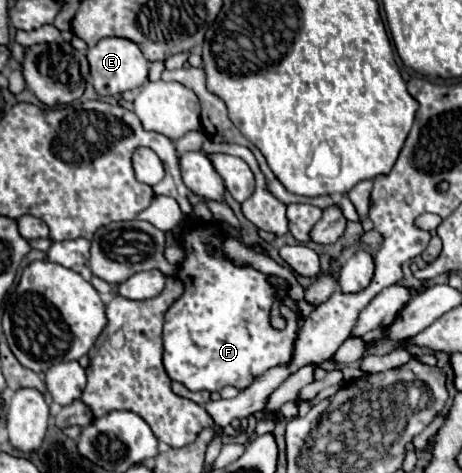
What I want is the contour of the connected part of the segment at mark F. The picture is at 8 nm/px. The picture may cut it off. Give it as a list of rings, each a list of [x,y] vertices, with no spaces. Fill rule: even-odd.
[[[217,226],[211,228],[211,236],[185,236],[183,238],[187,258],[179,266],[179,276],[189,280],[189,284],[185,284],[183,296],[167,310],[165,324],[163,324],[165,370],[171,380],[185,384],[193,392],[197,390],[219,392],[225,386],[235,386],[237,390],[243,390],[243,386],[249,386],[263,370],[289,362],[291,342],[295,342],[297,318],[291,308],[281,306],[281,316],[285,318],[283,330],[277,330],[271,326],[273,298],[275,296],[285,298],[285,292],[273,288],[267,282],[267,276],[261,274],[259,270],[231,264],[217,248],[221,240],[223,240],[223,234],[219,232]]]

